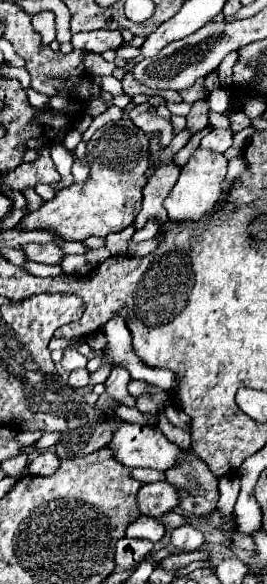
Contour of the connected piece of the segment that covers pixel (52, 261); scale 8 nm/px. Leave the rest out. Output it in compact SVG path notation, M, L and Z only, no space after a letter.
M29 243L23 247L27 257L35 263L43 265L59 265L61 259L65 257L65 251L57 243Z

